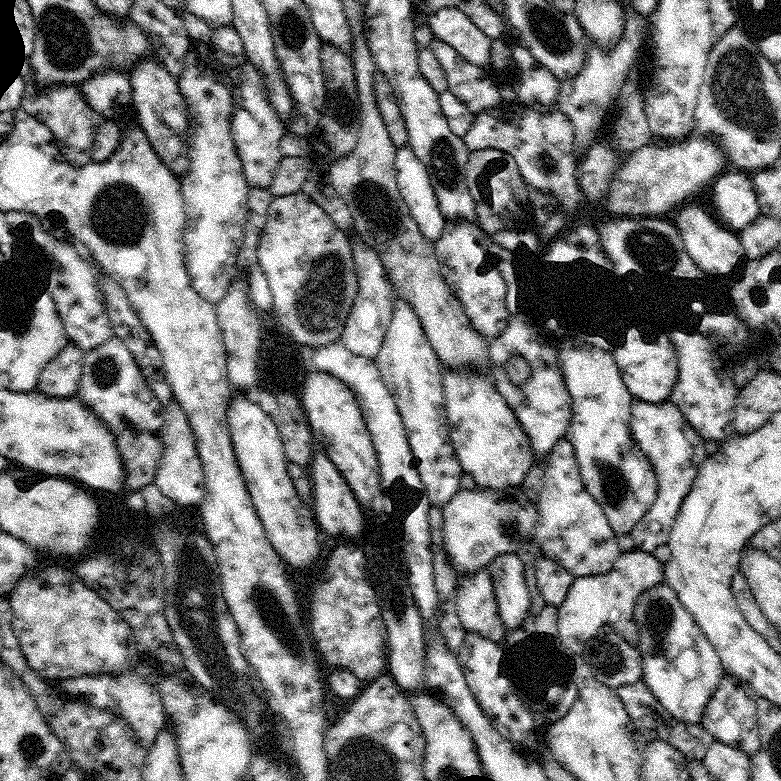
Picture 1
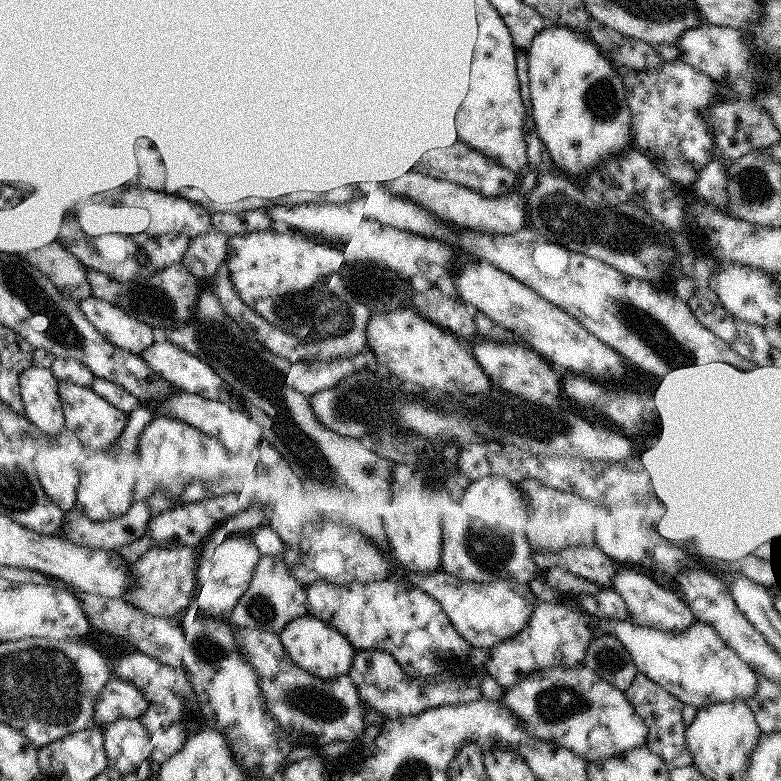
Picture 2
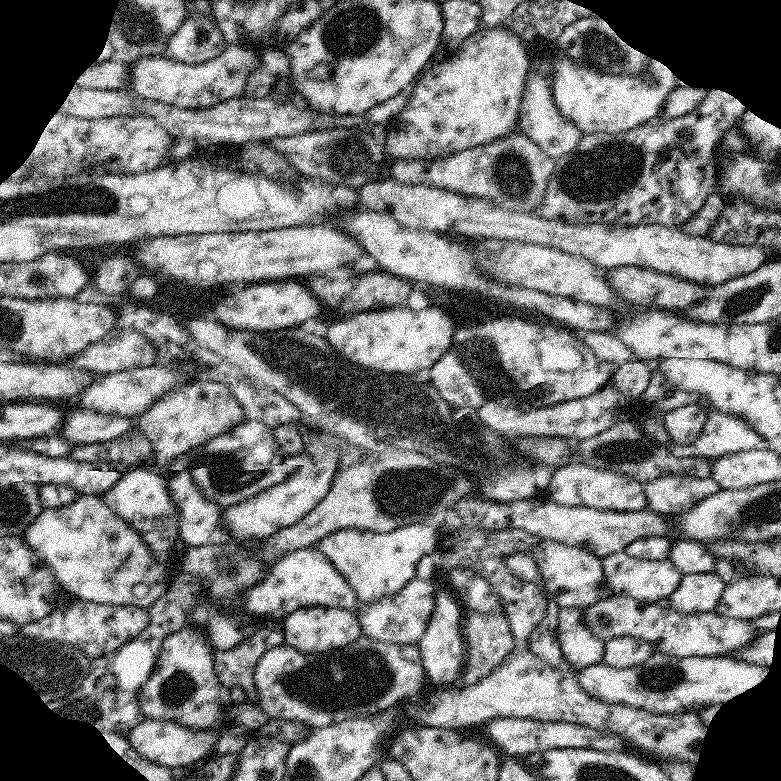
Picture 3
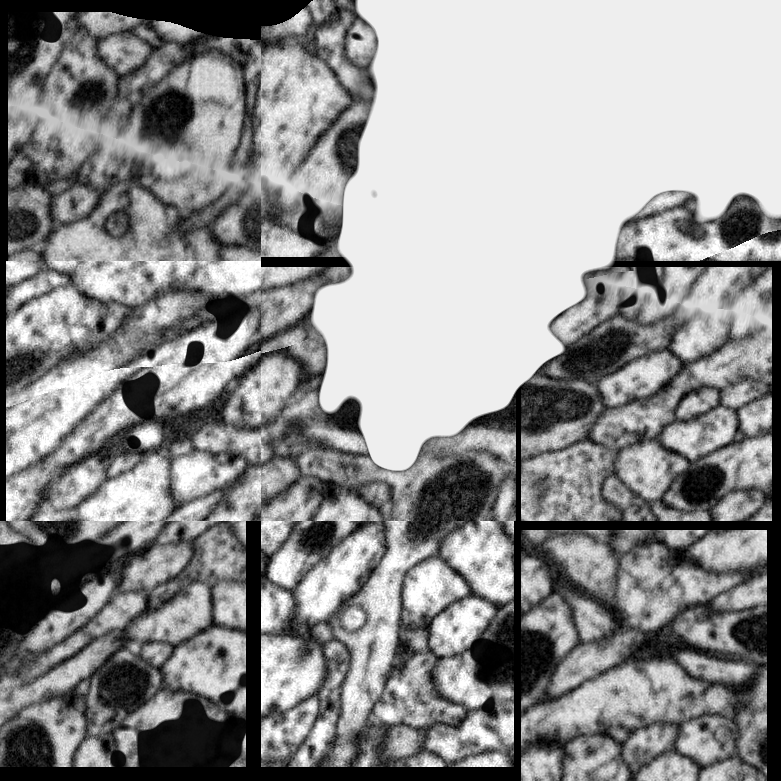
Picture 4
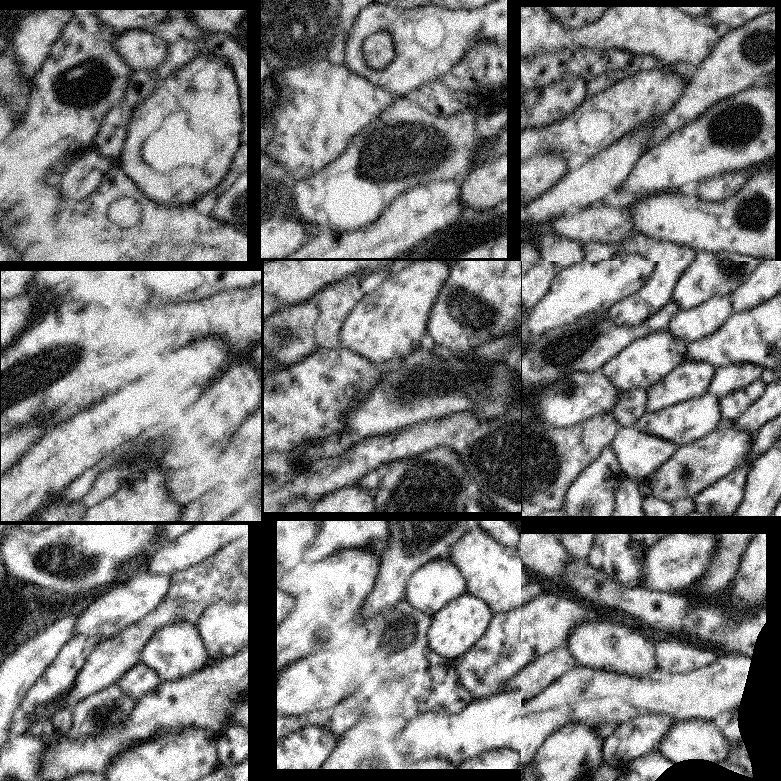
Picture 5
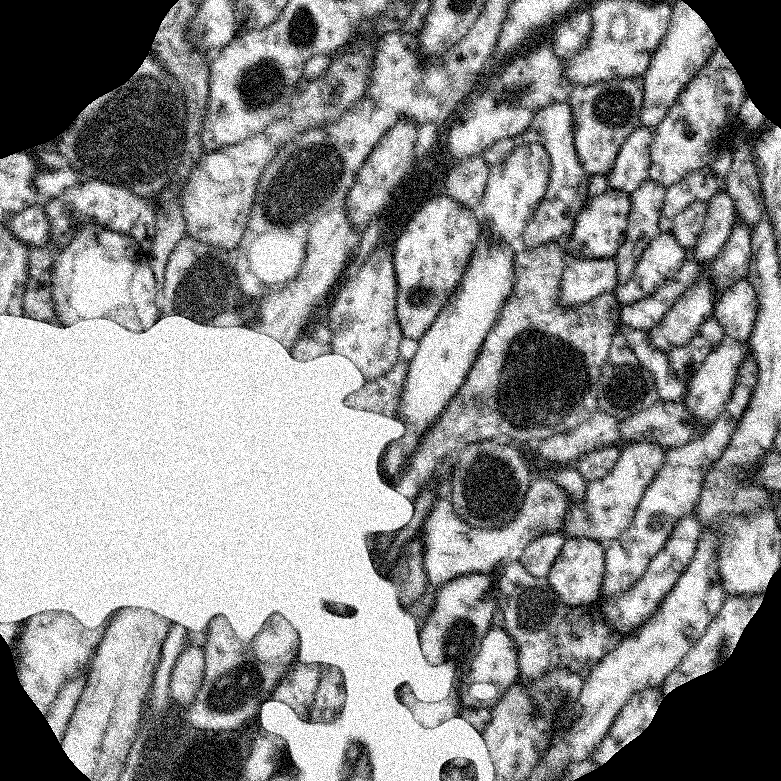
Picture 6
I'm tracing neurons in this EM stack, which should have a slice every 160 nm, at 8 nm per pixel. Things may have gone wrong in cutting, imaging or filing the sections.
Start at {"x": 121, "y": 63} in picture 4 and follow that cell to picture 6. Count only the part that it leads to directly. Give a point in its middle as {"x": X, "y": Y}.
{"x": 32, "y": 225}

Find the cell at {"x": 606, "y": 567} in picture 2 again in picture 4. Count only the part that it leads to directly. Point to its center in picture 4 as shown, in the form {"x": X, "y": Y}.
{"x": 146, "y": 571}

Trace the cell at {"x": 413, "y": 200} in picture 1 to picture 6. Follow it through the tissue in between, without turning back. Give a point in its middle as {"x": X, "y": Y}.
{"x": 600, "y": 232}

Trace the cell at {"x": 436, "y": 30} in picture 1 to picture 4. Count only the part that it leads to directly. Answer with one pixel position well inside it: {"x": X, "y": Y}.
{"x": 757, "y": 419}

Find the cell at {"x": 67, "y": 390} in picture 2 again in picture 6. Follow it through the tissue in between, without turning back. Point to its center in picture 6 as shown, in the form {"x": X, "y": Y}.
{"x": 664, "y": 258}

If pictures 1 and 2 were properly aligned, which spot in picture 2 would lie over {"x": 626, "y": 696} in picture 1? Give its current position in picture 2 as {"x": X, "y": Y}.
{"x": 644, "y": 680}

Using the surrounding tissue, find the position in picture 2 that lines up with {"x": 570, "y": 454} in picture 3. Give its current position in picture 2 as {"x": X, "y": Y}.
{"x": 223, "y": 350}

